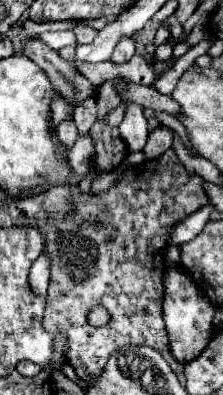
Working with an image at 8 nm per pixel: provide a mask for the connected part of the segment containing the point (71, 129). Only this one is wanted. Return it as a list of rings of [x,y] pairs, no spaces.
[[[69,114],[69,118],[65,118],[59,126],[57,126],[57,136],[61,140],[61,144],[69,150],[77,138],[77,126],[73,120],[73,114]]]

